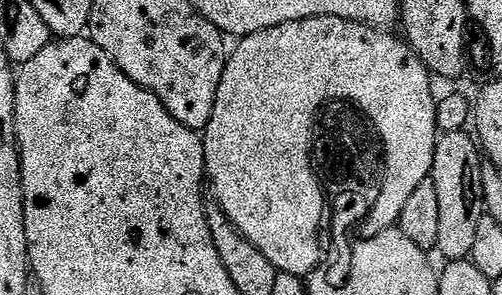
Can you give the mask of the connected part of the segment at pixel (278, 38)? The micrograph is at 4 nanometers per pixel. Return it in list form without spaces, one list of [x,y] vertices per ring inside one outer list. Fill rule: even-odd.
[[[316,16],[315,18],[305,18],[304,20],[292,20],[288,24],[273,26],[267,30],[257,30],[255,34],[247,34],[241,39],[238,47],[233,47],[232,53],[226,59],[224,76],[220,80],[220,88],[216,92],[216,104],[212,112],[212,120],[206,126],[202,143],[204,144],[204,156],[206,157],[206,178],[208,186],[214,189],[213,201],[228,216],[228,220],[241,234],[260,252],[264,252],[264,257],[268,259],[279,274],[291,274],[297,278],[305,279],[314,273],[323,261],[322,242],[318,239],[318,233],[324,230],[322,201],[318,199],[314,180],[310,175],[310,165],[308,164],[307,151],[309,144],[306,137],[309,135],[309,122],[313,117],[313,109],[324,109],[331,105],[331,102],[340,98],[354,98],[357,102],[362,102],[370,113],[374,114],[375,122],[385,135],[386,146],[389,146],[389,167],[387,169],[386,194],[382,194],[382,202],[378,202],[378,210],[374,210],[374,218],[361,223],[362,234],[367,238],[376,236],[380,232],[391,229],[397,223],[400,212],[404,212],[404,204],[408,204],[408,199],[412,197],[412,192],[420,188],[422,182],[431,177],[434,168],[434,143],[438,141],[440,133],[437,126],[437,106],[436,95],[430,87],[432,75],[426,66],[411,48],[410,43],[398,38],[394,32],[387,32],[382,28],[365,26],[352,20],[340,20],[332,16]]]

